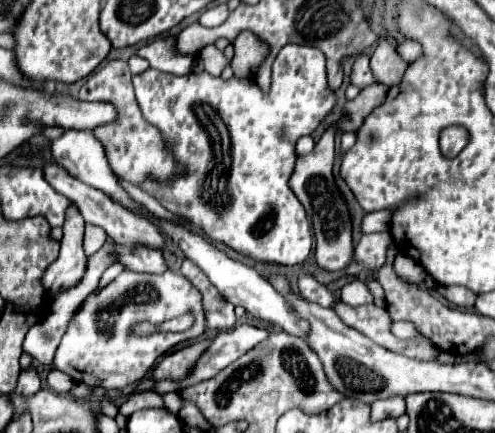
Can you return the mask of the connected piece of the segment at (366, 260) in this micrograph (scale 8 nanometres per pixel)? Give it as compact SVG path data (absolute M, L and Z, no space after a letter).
M389 231L363 235L361 241L355 247L355 263L347 271L341 271L341 273L315 273L315 277L325 285L331 283L333 279L341 277L341 275L355 275L355 277L371 279L373 271L377 271L385 265L389 245L393 245L393 237L391 237Z

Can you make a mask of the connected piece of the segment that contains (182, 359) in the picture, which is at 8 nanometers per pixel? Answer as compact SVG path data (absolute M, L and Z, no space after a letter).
M205 339L201 343L195 343L195 345L189 345L189 347L183 347L179 351L165 355L157 363L157 367L151 371L151 377L155 381L165 381L165 379L171 379L175 383L185 381L191 375L193 365L201 359L201 355L205 353L205 349L209 347L211 341L213 339Z

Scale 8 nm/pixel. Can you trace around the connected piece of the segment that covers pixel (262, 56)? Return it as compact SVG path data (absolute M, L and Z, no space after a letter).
M241 31L235 37L233 47L235 47L235 57L231 61L233 70L227 66L221 74L221 78L228 80L234 76L233 71L235 71L235 77L253 77L255 79L259 67L265 63L267 55L269 55L269 43L251 31Z

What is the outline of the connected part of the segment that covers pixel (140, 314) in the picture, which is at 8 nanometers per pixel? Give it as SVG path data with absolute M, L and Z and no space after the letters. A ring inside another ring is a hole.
M171 269L165 273L123 271L103 289L91 293L69 321L61 345L57 347L53 367L71 375L75 383L87 383L101 389L125 389L145 377L155 361L181 341L195 339L205 331L201 293ZM193 313L195 323L183 333L153 333L149 337L131 335L129 329L139 321L163 323L167 319Z

